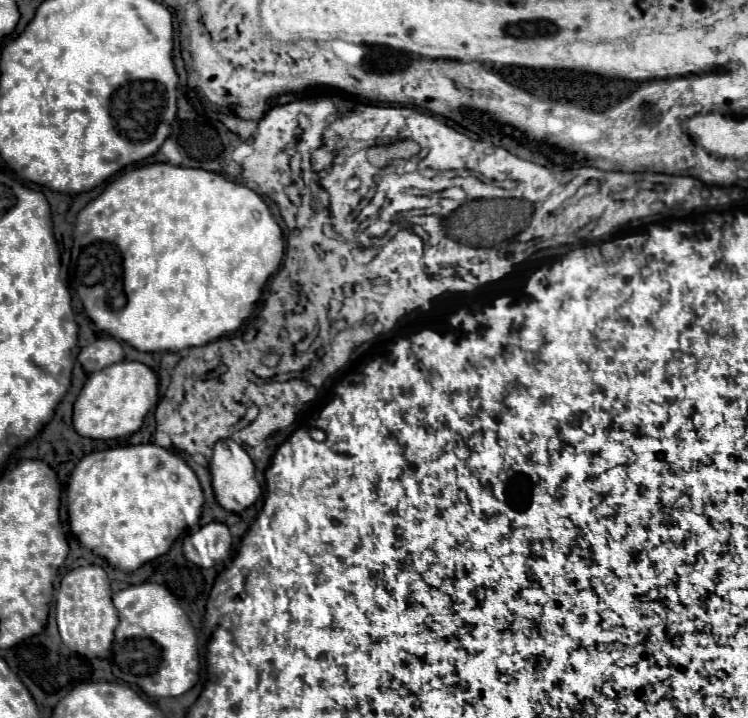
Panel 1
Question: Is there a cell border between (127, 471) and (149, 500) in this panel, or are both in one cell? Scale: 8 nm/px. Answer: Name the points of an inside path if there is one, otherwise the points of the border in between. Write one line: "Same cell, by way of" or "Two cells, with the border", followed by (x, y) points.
Same cell, by way of (133, 476), (144, 498)

